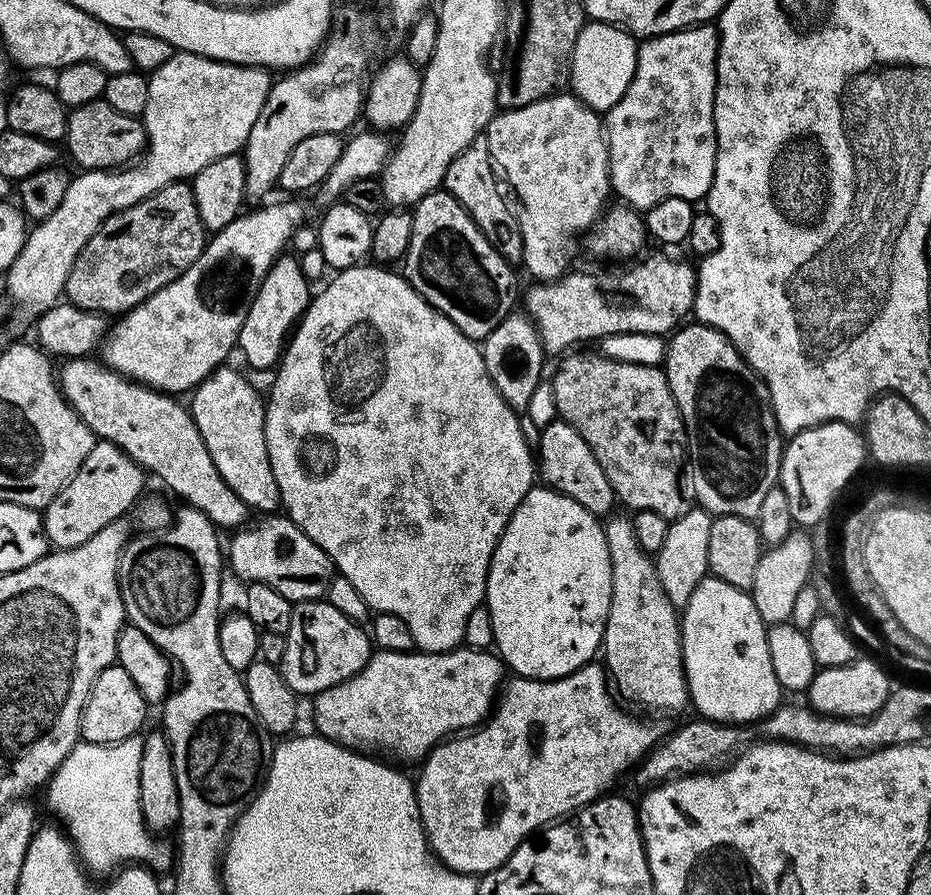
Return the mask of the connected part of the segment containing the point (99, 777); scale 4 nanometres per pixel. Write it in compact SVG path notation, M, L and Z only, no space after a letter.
M139 735L126 738L117 744L81 742L76 745L74 750L70 750L68 757L58 766L58 770L46 785L48 804L52 807L53 814L61 820L59 823L62 825L63 831L72 841L72 846L76 849L76 855L81 865L89 873L108 872L107 874L112 874L121 866L132 866L137 862L152 870L173 867L173 849L171 852L166 845L156 841L159 839L145 824L142 814L140 795L138 794L138 766L143 745L144 741Z

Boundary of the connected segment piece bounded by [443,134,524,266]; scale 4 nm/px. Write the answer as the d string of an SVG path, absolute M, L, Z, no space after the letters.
M483 134L450 162L443 187L467 210L478 230L486 234L490 246L494 246L498 254L502 254L502 258L506 258L509 264L516 266L524 258L522 230L520 223L516 221L513 205L508 205L500 193L499 183L501 184L501 181L498 179L497 169L492 163L492 155L488 152L488 138Z

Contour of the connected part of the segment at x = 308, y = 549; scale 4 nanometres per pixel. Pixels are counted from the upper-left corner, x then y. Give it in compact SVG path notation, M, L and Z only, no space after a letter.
M268 514L260 521L239 529L232 541L226 544L226 564L238 579L248 584L265 584L278 590L282 598L299 602L321 599L334 578L332 559L284 514Z

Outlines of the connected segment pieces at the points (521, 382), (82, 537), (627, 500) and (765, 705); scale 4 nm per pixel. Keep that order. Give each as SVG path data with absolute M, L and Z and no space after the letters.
M523 311L509 312L508 317L502 322L498 322L498 326L494 326L494 330L490 330L488 337L482 341L482 351L486 370L498 390L498 394L502 394L504 401L517 414L523 413L530 406L530 398L533 397L535 390L545 379L546 353L535 324Z
M98 440L82 466L78 466L72 475L72 480L66 482L64 489L43 509L44 532L48 535L49 545L56 550L82 546L82 542L94 538L102 526L110 526L115 520L121 519L125 515L123 512L130 511L132 503L134 508L141 499L144 476L145 469L131 460L120 447Z
M584 350L565 355L561 359L565 360L557 366L556 373L550 376L557 417L574 426L574 430L578 430L582 438L586 438L586 442L594 450L594 458L598 458L602 470L606 470L606 478L610 478L610 486L621 505L625 504L636 512L654 510L654 514L662 514L662 518L669 522L686 514L690 507L685 484L688 436L684 432L684 419L674 402L674 394L663 367L651 368L612 360L596 350L580 351Z
M711 574L705 576L702 582L690 594L690 602L682 609L680 621L680 641L682 642L682 658L684 659L684 673L688 683L688 699L691 707L697 708L699 715L705 720L712 720L715 724L730 724L733 726L748 726L751 720L763 721L772 715L782 703L782 689L778 678L774 678L774 666L770 662L770 646L768 645L768 628L764 619L758 614L758 606L754 606L751 595L743 588L730 586L730 582L722 582L718 577Z

